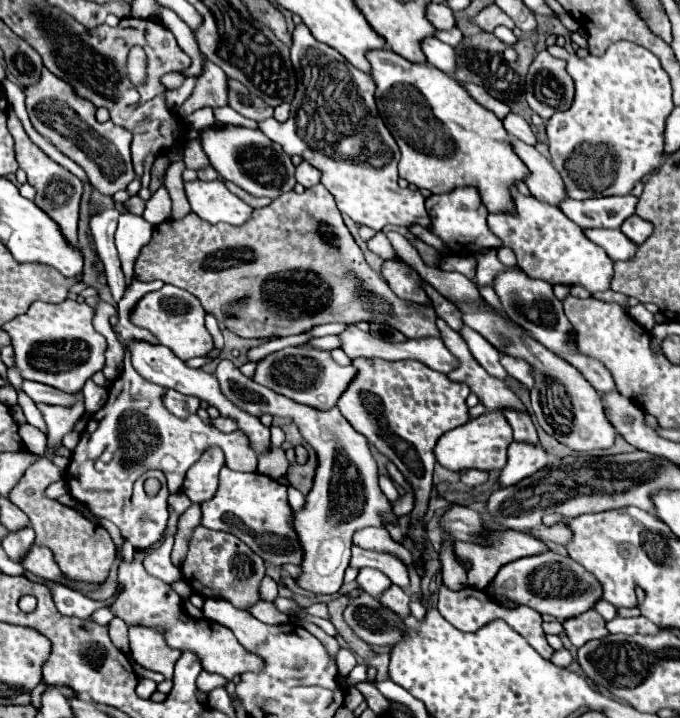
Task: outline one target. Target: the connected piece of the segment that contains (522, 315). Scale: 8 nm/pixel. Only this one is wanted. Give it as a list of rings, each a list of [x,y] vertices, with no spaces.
[[[508,268],[500,276],[494,278],[492,288],[498,294],[500,304],[502,304],[504,312],[508,314],[508,318],[512,322],[522,326],[532,338],[536,338],[540,344],[544,344],[550,352],[558,354],[560,358],[564,358],[572,366],[576,366],[596,390],[614,390],[616,388],[608,368],[602,366],[602,362],[594,360],[592,356],[586,356],[586,354],[578,352],[578,348],[576,348],[576,344],[570,336],[572,334],[572,324],[568,322],[568,318],[562,310],[562,302],[554,296],[552,286],[546,284],[546,280],[530,278],[530,276],[526,276],[526,272],[518,270],[518,268]]]

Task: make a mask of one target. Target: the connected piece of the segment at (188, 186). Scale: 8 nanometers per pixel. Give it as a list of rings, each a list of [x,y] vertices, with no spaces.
[[[220,178],[210,182],[184,182],[184,190],[192,212],[206,222],[228,222],[240,226],[252,214],[252,208],[234,196]]]

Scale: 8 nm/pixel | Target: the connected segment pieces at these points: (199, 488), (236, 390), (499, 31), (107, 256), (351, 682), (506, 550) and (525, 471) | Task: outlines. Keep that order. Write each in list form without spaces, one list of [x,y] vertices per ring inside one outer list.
[[[218,446],[208,448],[202,454],[202,458],[188,468],[182,484],[184,494],[196,504],[210,500],[218,488],[218,472],[222,466],[224,466],[222,450]]]
[[[222,360],[216,368],[220,390],[242,410],[252,416],[272,414],[284,416],[298,424],[304,440],[318,452],[318,470],[314,486],[306,496],[302,510],[294,512],[294,532],[302,544],[302,564],[296,584],[314,594],[336,594],[344,580],[344,570],[350,564],[352,534],[366,526],[382,526],[384,518],[392,518],[390,502],[378,486],[378,466],[368,450],[368,440],[356,432],[350,422],[332,408],[328,412],[306,408],[272,392],[266,386],[246,378],[230,360]]]
[[[498,26],[498,28],[494,30],[494,36],[496,36],[500,42],[504,42],[506,46],[514,46],[514,44],[518,42],[518,38],[512,34],[512,30],[508,30],[508,28],[504,28],[504,26]]]
[[[112,208],[112,210],[102,210],[98,216],[94,216],[90,220],[94,244],[98,248],[98,256],[104,264],[108,286],[110,286],[110,292],[112,292],[112,298],[116,304],[122,298],[122,292],[126,290],[124,274],[120,268],[120,258],[118,258],[114,242],[114,234],[120,214],[122,214],[120,210]]]
[[[358,664],[358,666],[350,672],[350,676],[346,678],[348,688],[356,686],[358,682],[370,682],[370,680],[368,680],[368,674],[366,674],[366,666],[364,666],[364,664]]]
[[[514,530],[494,532],[490,536],[490,546],[456,540],[454,548],[456,548],[456,556],[470,562],[468,584],[478,590],[484,590],[488,586],[488,582],[496,576],[500,566],[524,556],[546,552],[546,544],[542,544],[540,540],[528,534]]]
[[[512,442],[508,448],[508,462],[500,474],[500,486],[512,486],[522,478],[538,472],[548,462],[548,454],[542,444]]]

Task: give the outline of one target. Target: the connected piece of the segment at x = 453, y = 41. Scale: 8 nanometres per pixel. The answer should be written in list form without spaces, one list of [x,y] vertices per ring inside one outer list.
[[[455,27],[447,31],[436,30],[435,37],[455,48],[461,42],[463,35],[462,32],[457,27]]]

